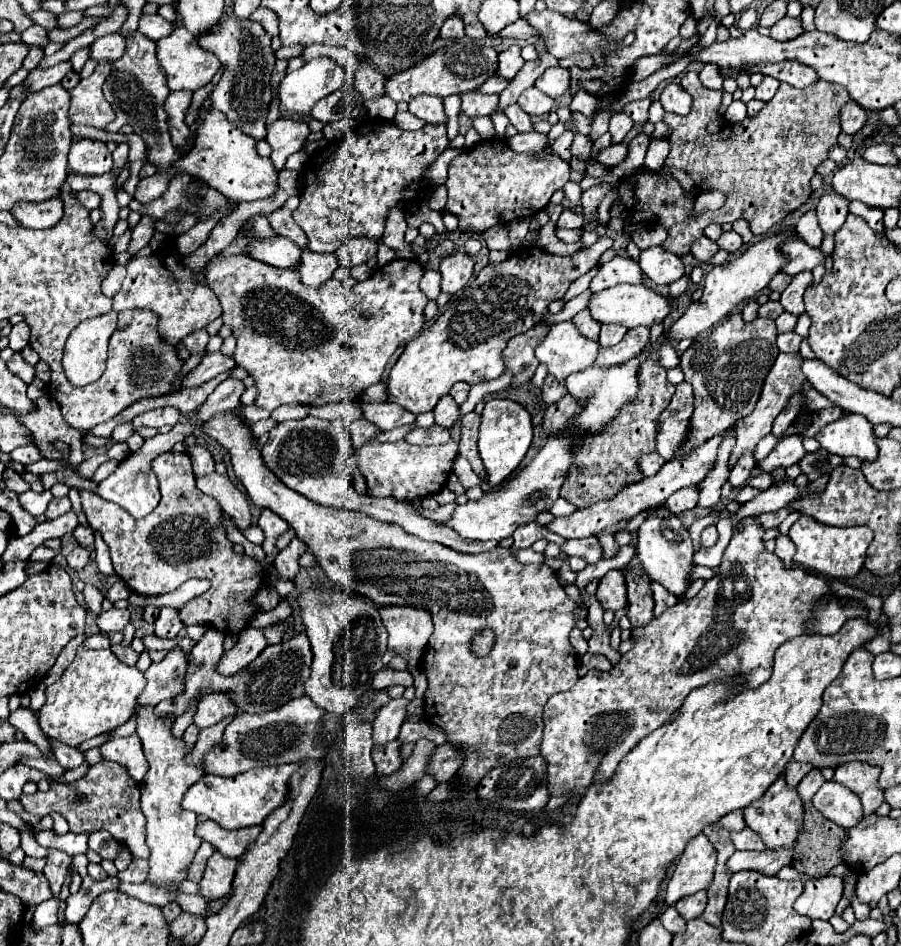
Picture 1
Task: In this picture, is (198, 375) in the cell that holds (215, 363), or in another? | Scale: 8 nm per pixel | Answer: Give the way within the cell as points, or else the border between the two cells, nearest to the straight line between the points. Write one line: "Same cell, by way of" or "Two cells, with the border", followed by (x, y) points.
Same cell, by way of (211, 371), (199, 375)

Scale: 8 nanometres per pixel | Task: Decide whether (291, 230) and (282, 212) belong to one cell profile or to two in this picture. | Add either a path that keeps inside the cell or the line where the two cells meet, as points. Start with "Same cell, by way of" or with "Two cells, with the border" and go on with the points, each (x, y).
Same cell, by way of (290, 221)

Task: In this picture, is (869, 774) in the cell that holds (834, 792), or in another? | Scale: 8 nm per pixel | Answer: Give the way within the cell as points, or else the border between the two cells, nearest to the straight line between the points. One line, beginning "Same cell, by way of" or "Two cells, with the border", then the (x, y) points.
Two cells, with the border (832, 780), (848, 787), (857, 795), (861, 800), (866, 816)

